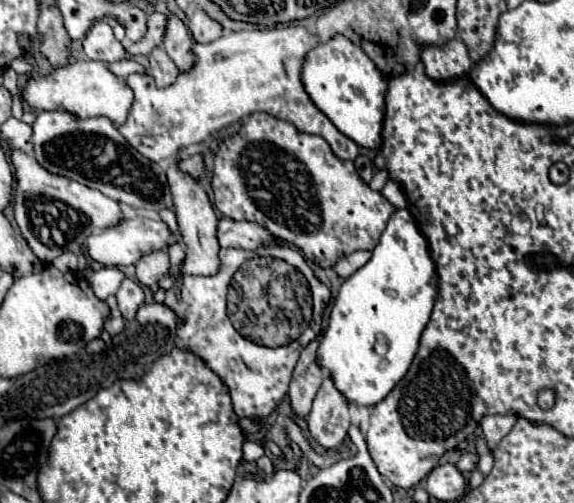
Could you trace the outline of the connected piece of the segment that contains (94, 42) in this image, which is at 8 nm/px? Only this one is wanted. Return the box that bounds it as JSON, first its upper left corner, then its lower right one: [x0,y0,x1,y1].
[83,20,127,62]

